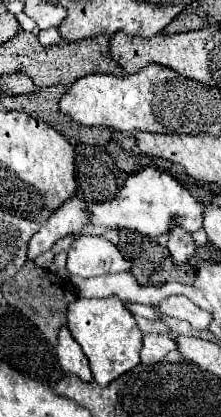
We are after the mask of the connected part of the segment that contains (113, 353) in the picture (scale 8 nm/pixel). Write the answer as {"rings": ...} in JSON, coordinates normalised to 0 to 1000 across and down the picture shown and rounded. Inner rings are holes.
{"rings":[[[457,712],[457,717],[348,717],[303,741],[303,779],[367,827],[376,847],[403,861],[421,909],[475,928],[538,899],[593,890],[629,875],[629,842],[647,832],[647,803],[602,765],[602,755],[566,741],[538,712]]]}

